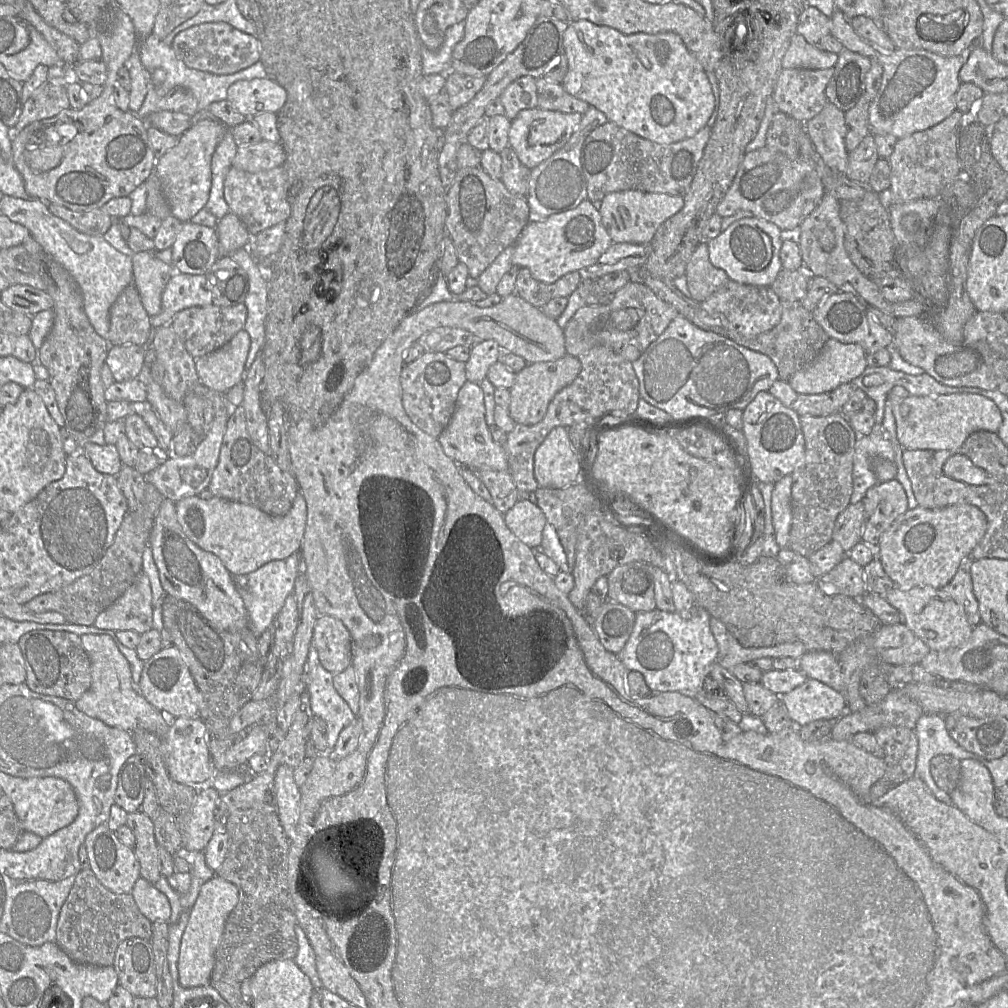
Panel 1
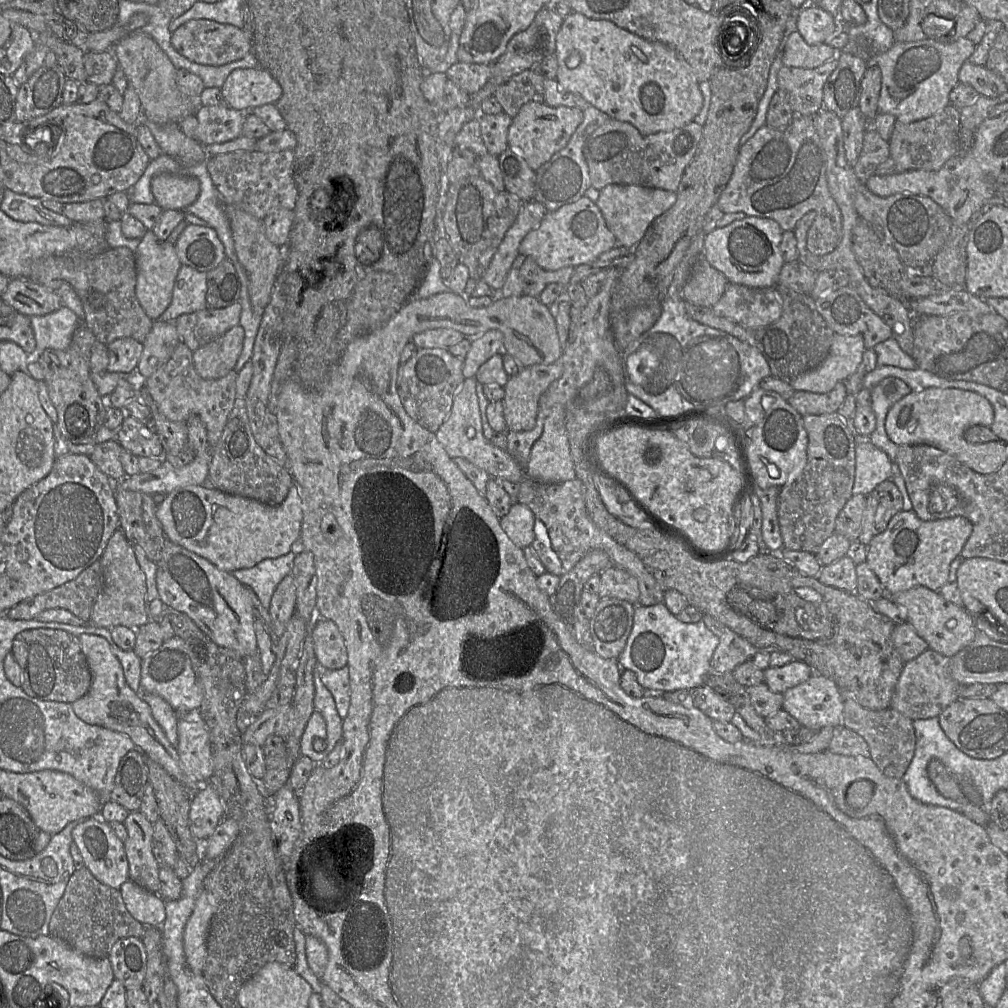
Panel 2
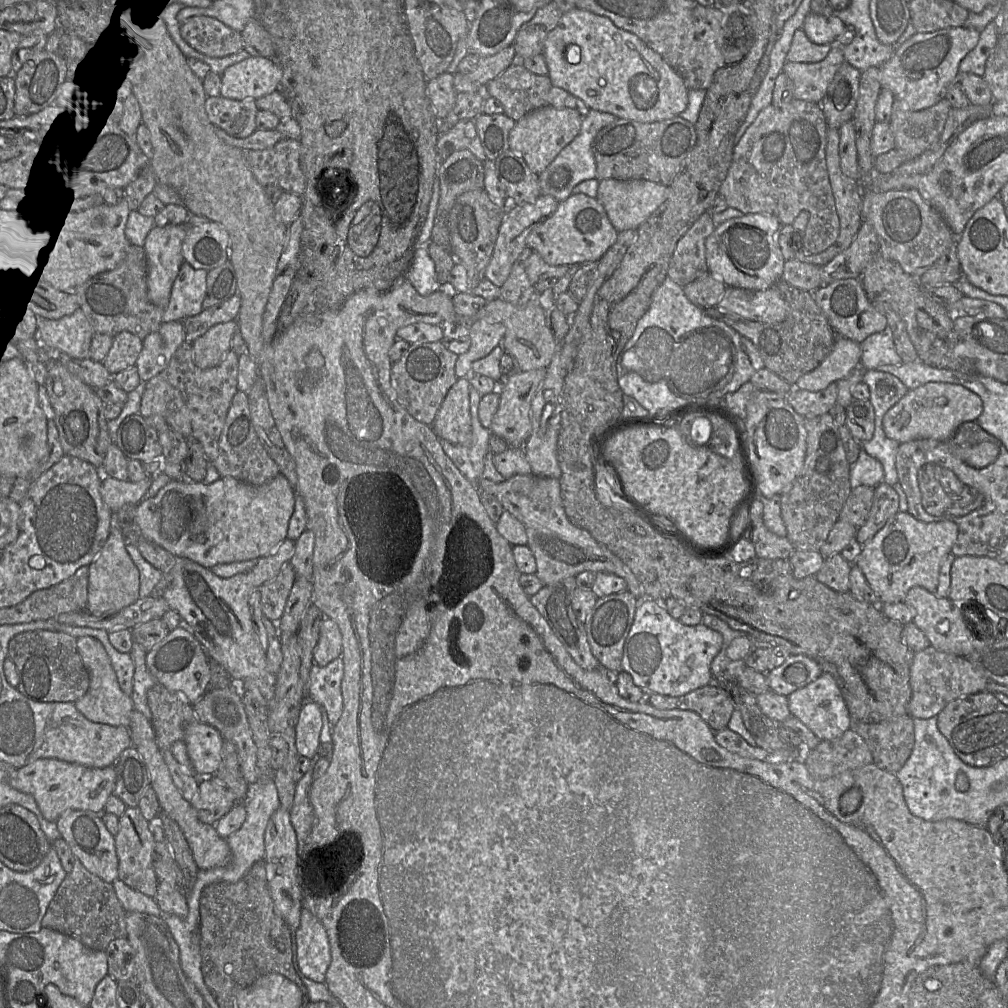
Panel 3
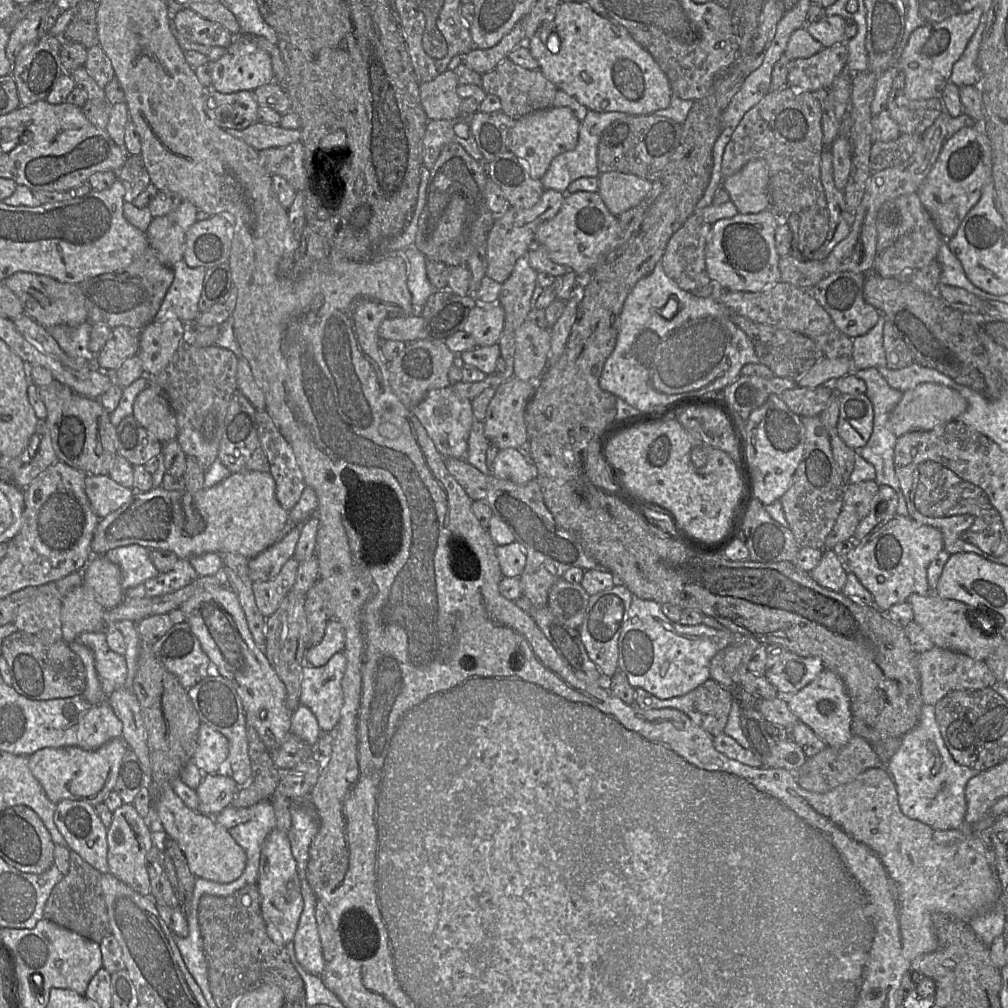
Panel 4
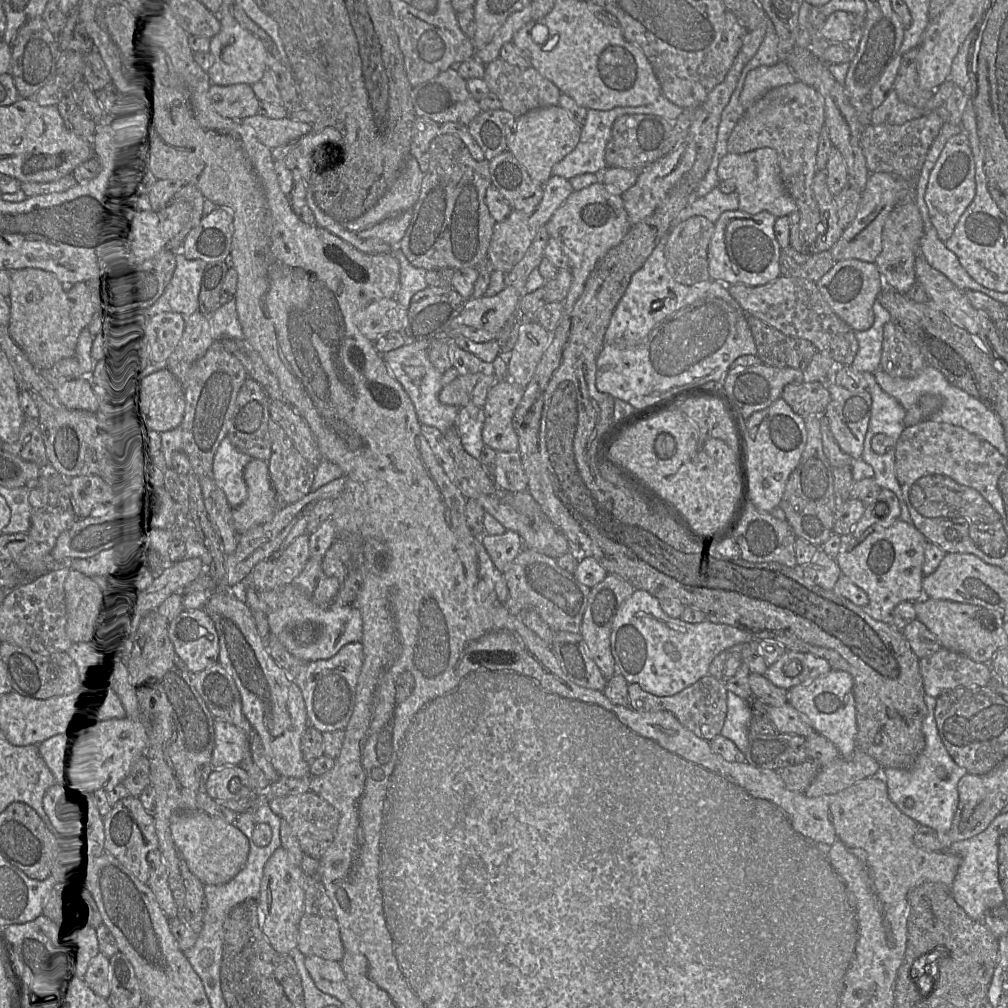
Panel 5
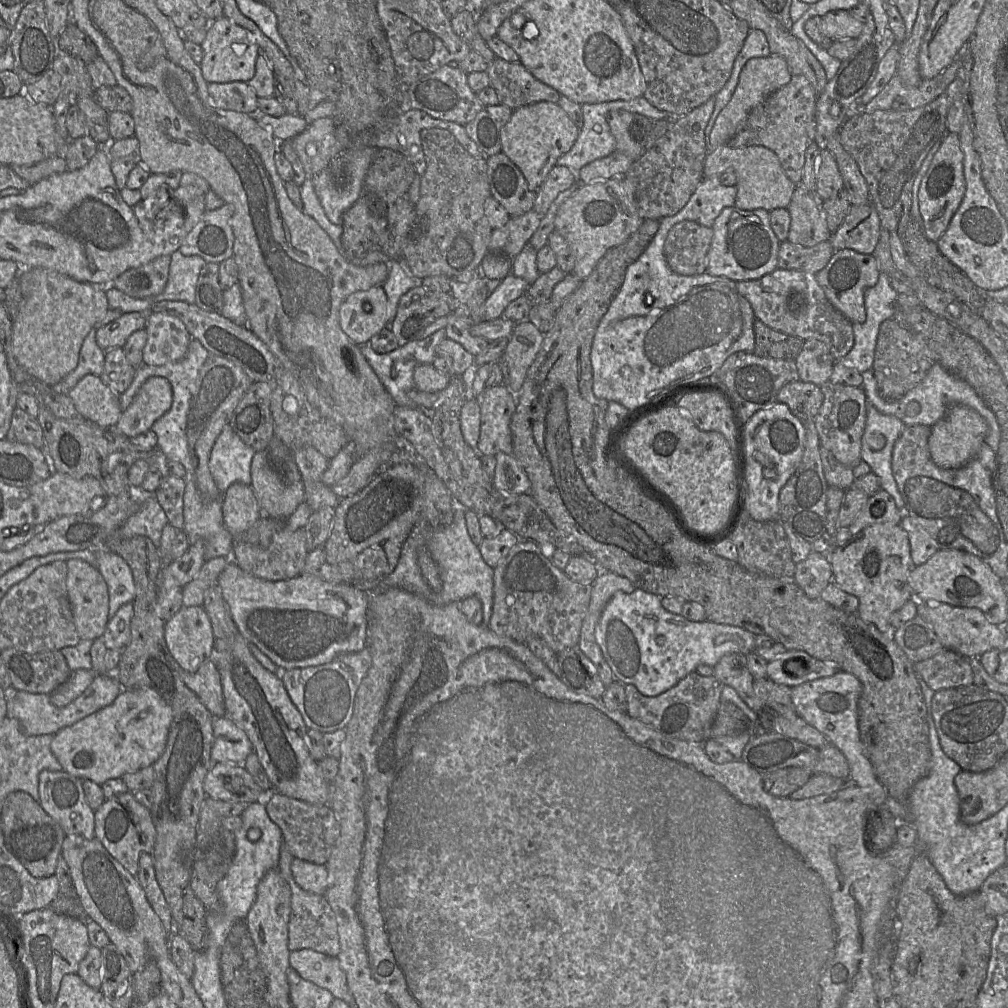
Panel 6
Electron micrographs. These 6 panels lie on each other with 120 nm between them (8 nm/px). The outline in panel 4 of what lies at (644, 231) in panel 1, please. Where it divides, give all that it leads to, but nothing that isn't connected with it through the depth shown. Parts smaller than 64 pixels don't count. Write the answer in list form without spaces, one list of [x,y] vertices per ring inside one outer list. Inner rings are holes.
[[[612,171],[600,174],[598,179],[598,193],[616,217],[638,206],[652,189],[652,181],[634,174]]]

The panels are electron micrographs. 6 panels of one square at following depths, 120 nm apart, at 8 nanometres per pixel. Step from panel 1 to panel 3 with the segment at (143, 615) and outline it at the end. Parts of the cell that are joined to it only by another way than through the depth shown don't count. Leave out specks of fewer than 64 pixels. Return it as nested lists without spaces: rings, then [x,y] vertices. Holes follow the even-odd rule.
[[[112,525],[110,534],[95,560],[88,566],[88,603],[86,610],[94,615],[114,613],[139,598],[139,571],[126,550],[127,541],[119,525]]]

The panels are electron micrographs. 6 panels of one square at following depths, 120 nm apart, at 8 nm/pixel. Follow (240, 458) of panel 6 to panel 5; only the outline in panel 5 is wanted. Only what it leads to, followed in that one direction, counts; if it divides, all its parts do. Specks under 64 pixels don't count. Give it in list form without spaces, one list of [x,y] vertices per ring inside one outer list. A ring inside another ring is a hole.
[[[227,436],[217,448],[213,459],[213,477],[232,510],[241,506],[247,499],[244,469],[252,460],[254,459],[251,456],[239,452]]]

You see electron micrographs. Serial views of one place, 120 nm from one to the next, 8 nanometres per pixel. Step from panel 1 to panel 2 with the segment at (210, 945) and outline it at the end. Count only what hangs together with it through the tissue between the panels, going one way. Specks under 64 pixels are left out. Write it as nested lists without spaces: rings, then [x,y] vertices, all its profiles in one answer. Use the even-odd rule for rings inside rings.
[[[202,890],[184,928],[183,948],[186,964],[194,974],[202,974],[207,957],[209,926],[217,909],[217,898]]]

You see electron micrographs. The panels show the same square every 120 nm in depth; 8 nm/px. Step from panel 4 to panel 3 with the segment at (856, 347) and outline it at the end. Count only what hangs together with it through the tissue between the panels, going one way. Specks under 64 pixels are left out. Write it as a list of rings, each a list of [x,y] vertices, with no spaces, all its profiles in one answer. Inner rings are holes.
[[[889,326],[883,331],[867,337],[860,343],[860,347],[860,365],[865,370],[876,370],[881,365],[900,365],[903,363],[896,351],[892,330]]]

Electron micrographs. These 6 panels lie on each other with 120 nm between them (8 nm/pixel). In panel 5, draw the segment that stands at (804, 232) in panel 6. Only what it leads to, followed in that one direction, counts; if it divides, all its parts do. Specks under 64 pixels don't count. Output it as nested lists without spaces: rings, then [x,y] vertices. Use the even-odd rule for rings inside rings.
[[[817,171],[812,189],[820,210],[819,236],[813,243],[800,240],[800,212],[798,209],[787,217],[790,223],[790,246],[800,253],[819,253],[830,250],[841,237],[842,229],[838,223],[837,206],[834,196],[830,193],[826,173]]]

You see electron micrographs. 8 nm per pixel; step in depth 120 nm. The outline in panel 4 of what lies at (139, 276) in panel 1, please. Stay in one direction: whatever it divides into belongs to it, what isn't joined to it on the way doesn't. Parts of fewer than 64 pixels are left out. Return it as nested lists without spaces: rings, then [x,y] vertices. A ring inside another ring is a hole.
[[[182,200],[174,211],[152,218],[145,234],[161,264],[173,270],[173,265],[183,259],[185,236],[197,221],[197,212],[195,205]]]

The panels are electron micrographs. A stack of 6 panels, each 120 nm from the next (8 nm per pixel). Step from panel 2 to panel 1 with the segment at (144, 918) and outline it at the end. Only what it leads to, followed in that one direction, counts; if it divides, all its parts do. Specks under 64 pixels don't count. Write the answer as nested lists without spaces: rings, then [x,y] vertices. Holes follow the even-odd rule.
[[[139,878],[131,892],[140,912],[152,923],[168,922],[171,916],[171,905],[167,896],[152,883]]]

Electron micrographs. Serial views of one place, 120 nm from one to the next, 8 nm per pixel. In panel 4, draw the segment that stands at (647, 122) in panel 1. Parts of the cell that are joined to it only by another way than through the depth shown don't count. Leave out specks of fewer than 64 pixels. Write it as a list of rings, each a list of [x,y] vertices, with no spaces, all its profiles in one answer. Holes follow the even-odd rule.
[[[562,2],[557,8],[555,18],[540,26],[535,35],[524,44],[537,60],[542,74],[557,89],[574,97],[588,110],[650,115],[670,105],[673,93],[669,80],[651,54],[635,42],[622,25],[600,16],[588,4]]]

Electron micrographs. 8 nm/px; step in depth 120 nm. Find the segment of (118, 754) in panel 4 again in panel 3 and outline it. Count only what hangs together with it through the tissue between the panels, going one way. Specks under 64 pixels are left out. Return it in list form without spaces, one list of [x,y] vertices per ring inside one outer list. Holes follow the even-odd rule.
[[[41,758],[13,770],[8,783],[12,788],[33,796],[43,817],[56,823],[57,819],[68,810],[105,812],[105,804],[113,794],[116,777],[115,766],[90,768],[55,758]]]

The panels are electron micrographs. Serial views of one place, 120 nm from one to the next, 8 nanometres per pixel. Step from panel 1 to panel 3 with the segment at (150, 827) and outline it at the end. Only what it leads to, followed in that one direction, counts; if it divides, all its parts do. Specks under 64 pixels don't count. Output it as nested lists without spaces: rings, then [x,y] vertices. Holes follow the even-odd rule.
[[[127,807],[119,817],[119,831],[114,838],[119,861],[118,879],[129,887],[154,897],[158,888],[158,879],[152,862],[156,841],[149,822],[143,817],[138,807]]]

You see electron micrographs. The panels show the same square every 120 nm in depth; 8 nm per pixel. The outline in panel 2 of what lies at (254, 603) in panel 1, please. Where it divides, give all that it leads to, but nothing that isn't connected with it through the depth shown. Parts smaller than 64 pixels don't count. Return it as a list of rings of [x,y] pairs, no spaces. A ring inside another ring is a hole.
[[[294,550],[278,558],[265,559],[252,568],[236,570],[232,575],[251,588],[262,606],[269,609],[276,587],[284,577],[292,574],[295,555]]]

